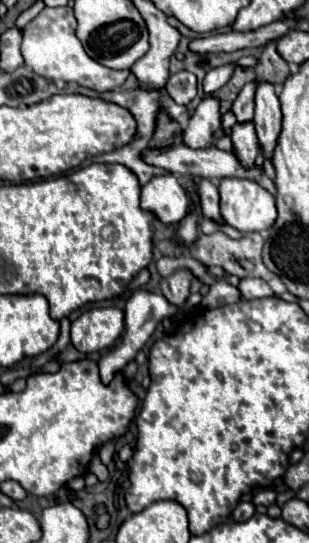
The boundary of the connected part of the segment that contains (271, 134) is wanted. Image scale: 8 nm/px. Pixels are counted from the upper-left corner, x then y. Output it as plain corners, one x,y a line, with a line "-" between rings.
261,82
257,88
253,120
255,120
255,130
257,130
257,138
263,148
263,154
265,158
271,160
283,126
281,126
279,98
277,98
275,86
269,82

